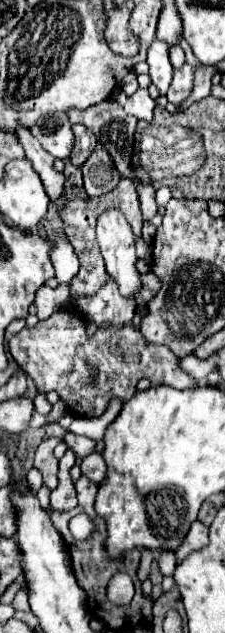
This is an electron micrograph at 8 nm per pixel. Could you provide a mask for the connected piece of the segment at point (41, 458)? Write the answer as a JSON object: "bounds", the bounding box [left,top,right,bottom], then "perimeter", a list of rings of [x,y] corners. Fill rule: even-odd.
{"bounds":[35,438,63,490],"perimeter":[[[49,438],[49,440],[43,440],[35,452],[35,466],[41,470],[43,474],[43,482],[55,490],[57,488],[57,472],[59,472],[59,460],[55,458],[53,450],[55,446],[63,442],[63,438]]]}

